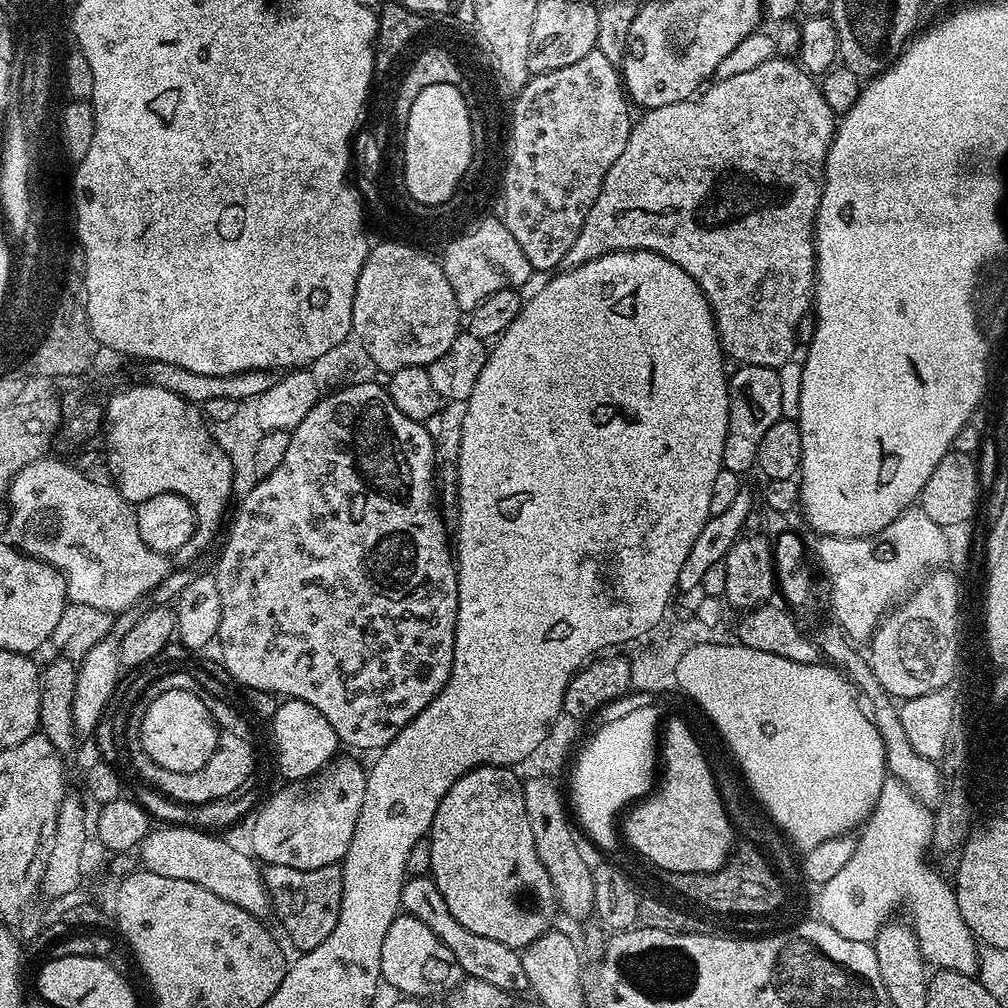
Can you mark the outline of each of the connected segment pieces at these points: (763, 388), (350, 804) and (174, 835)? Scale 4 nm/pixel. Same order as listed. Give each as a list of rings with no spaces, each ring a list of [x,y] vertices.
[[[766,366],[737,367],[728,377],[728,397],[730,398],[730,422],[724,447],[724,467],[731,472],[747,474],[756,468],[758,445],[766,430],[774,426],[774,422],[782,419],[780,412],[784,408],[784,384],[780,381],[781,373]]]
[[[333,759],[332,763],[324,769],[323,772],[316,773],[307,782],[292,782],[281,792],[276,792],[264,805],[259,805],[258,811],[255,813],[256,821],[252,824],[252,848],[250,852],[257,861],[263,862],[265,865],[277,864],[278,866],[294,866],[294,870],[318,870],[322,866],[330,866],[331,864],[340,864],[343,861],[346,850],[350,846],[350,838],[354,838],[354,825],[358,822],[358,814],[362,814],[362,798],[366,798],[366,782],[368,781],[368,773],[365,765],[360,765],[356,760],[340,760]]]
[[[156,826],[149,831],[138,849],[138,855],[142,863],[143,871],[163,874],[166,878],[182,878],[186,882],[198,882],[198,886],[210,890],[210,894],[218,894],[218,898],[226,898],[226,902],[234,902],[234,906],[242,906],[250,914],[261,918],[271,917],[274,905],[271,896],[268,895],[268,887],[264,884],[264,878],[257,861],[247,851],[235,848],[224,840],[219,840],[219,835],[208,830],[198,828],[185,828],[183,826]]]

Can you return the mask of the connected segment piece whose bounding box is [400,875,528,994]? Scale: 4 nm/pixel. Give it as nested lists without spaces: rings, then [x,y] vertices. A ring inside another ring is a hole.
[[[431,875],[408,876],[404,889],[400,892],[400,906],[407,915],[418,918],[418,922],[430,926],[438,938],[442,938],[442,946],[450,949],[450,954],[458,958],[458,966],[464,971],[465,977],[482,982],[490,982],[490,986],[498,986],[498,990],[516,994],[519,988],[528,988],[528,979],[522,970],[520,952],[510,946],[502,946],[502,942],[494,942],[494,938],[482,938],[482,934],[474,934],[474,930],[466,930],[454,914],[446,906],[446,898],[438,890]]]

